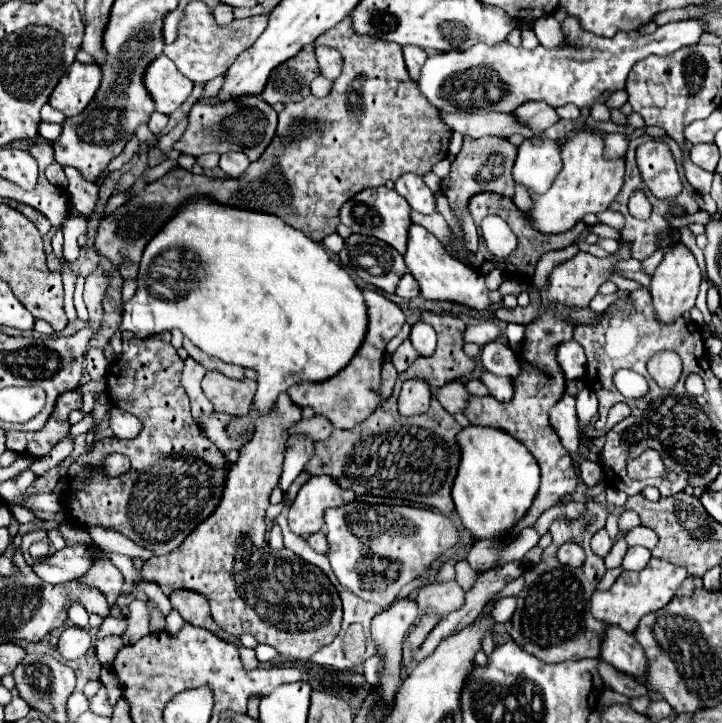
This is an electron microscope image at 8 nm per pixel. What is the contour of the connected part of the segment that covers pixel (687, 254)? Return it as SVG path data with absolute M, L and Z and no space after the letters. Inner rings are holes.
M674 244L666 254L664 260L660 262L660 266L656 268L652 282L650 282L650 294L652 294L652 302L656 308L656 314L662 322L672 322L676 318L680 318L686 310L694 308L698 290L700 290L700 268L698 262L694 258L694 254L682 244Z

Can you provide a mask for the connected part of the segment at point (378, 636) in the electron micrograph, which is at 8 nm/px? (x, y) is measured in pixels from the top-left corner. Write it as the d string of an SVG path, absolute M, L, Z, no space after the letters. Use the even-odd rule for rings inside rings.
M404 598L392 602L388 610L378 614L372 620L372 638L378 646L378 652L386 658L386 666L380 676L382 698L384 702L392 700L398 688L398 668L402 662L402 642L408 634L408 628L414 626L418 618L418 606L414 600Z

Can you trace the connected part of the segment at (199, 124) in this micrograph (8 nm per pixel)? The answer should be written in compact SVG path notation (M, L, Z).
M246 96L242 100L232 102L218 102L216 98L198 100L188 114L188 128L184 136L174 144L174 150L180 154L190 154L194 158L216 152L244 152L252 162L262 156L266 146L270 144L278 124L278 114L260 98L260 96Z

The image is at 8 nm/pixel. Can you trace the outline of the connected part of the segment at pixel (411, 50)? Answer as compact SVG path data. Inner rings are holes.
M404 46L402 52L404 52L404 60L406 60L406 68L410 72L410 78L416 80L420 76L420 68L428 56L422 48L414 48L414 46Z

